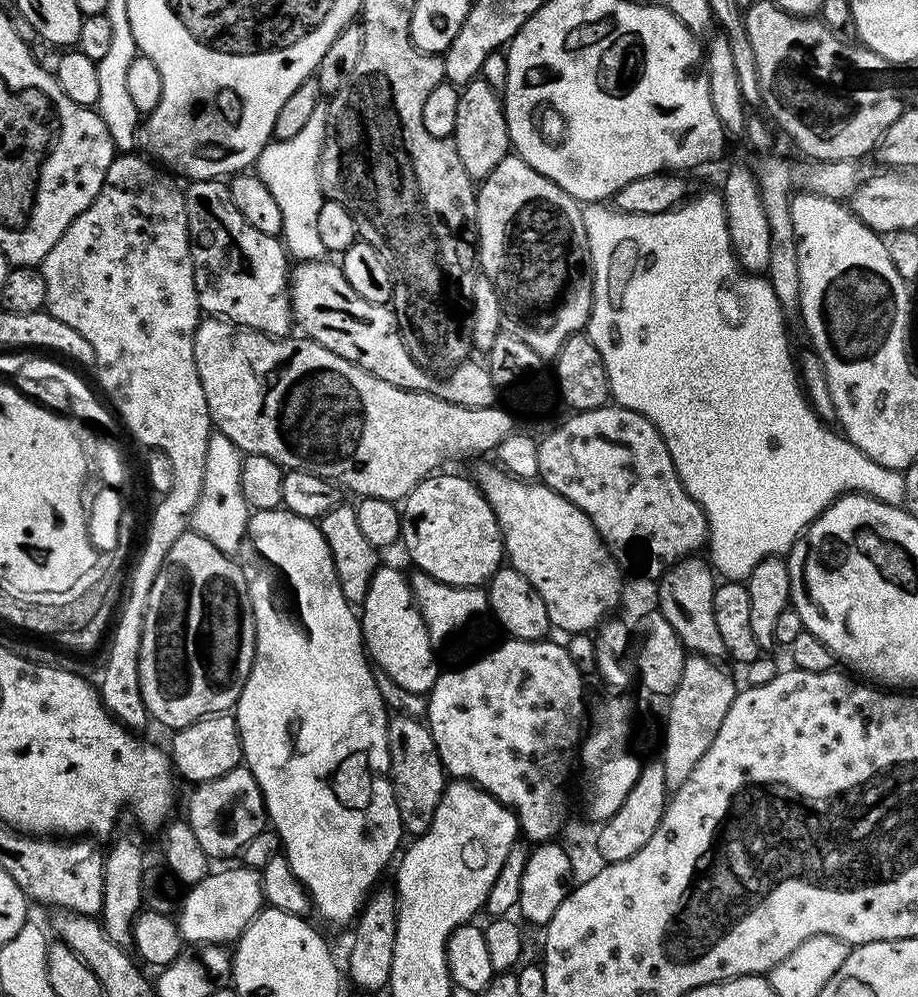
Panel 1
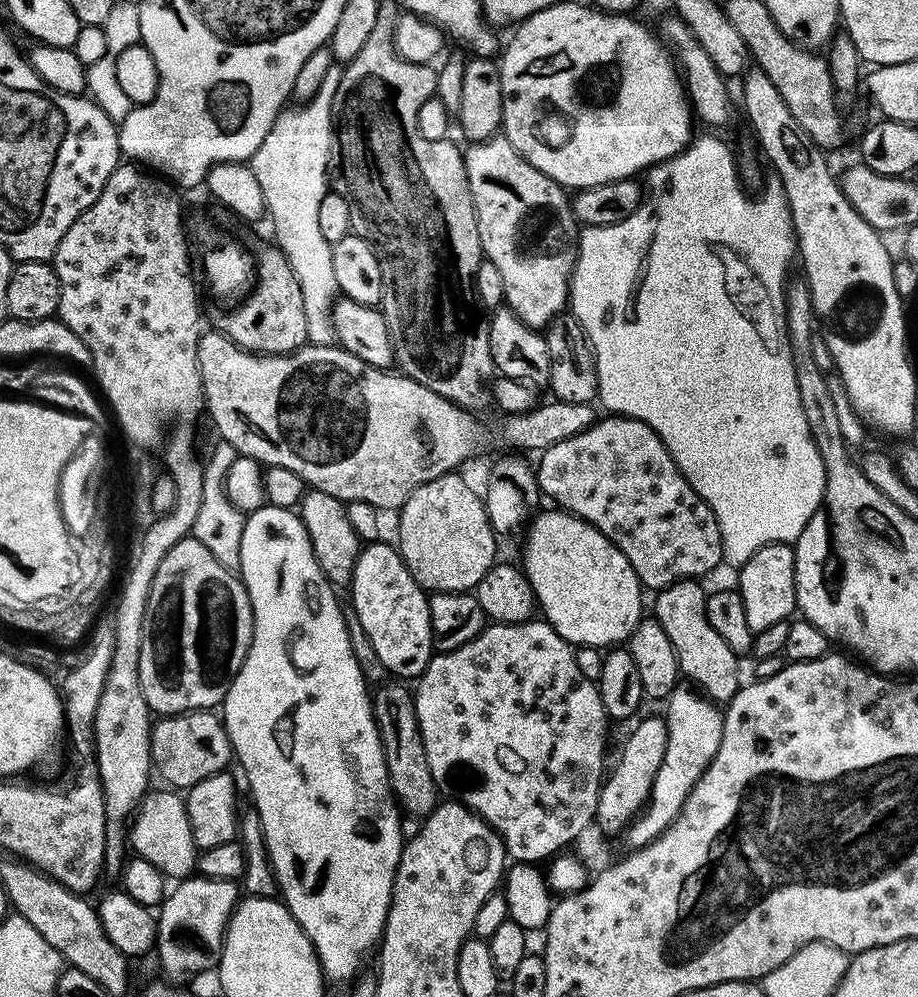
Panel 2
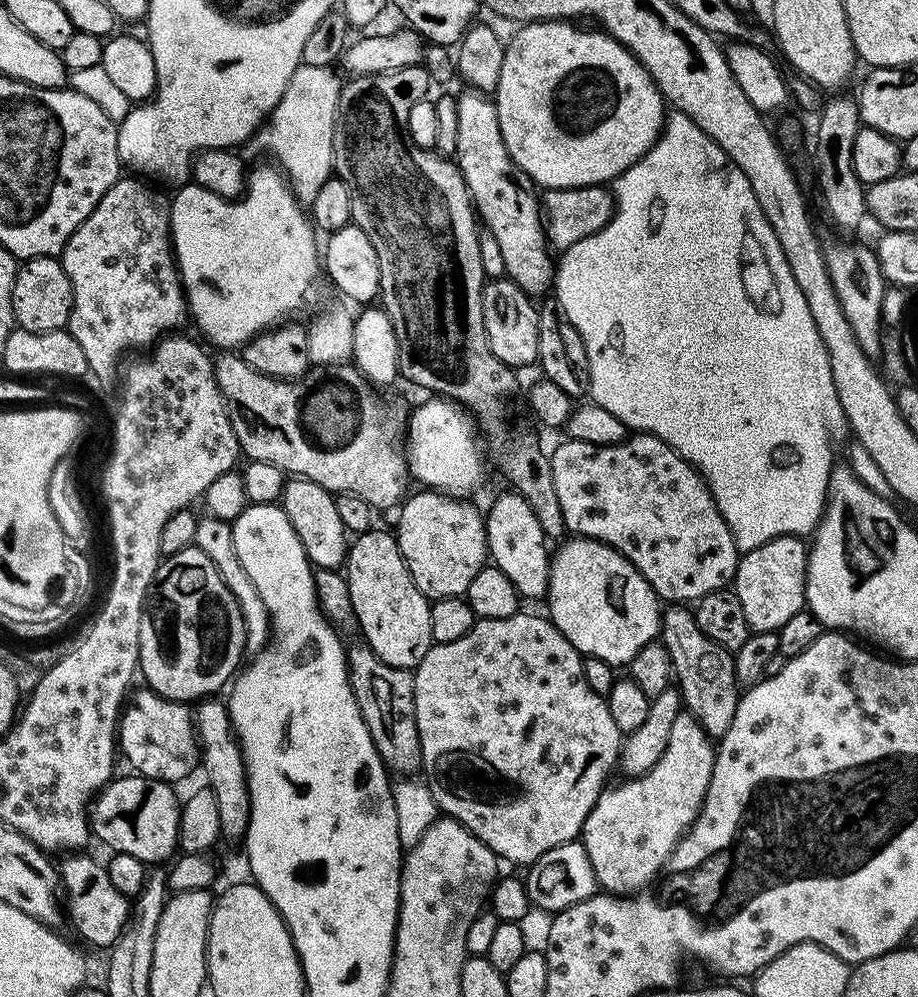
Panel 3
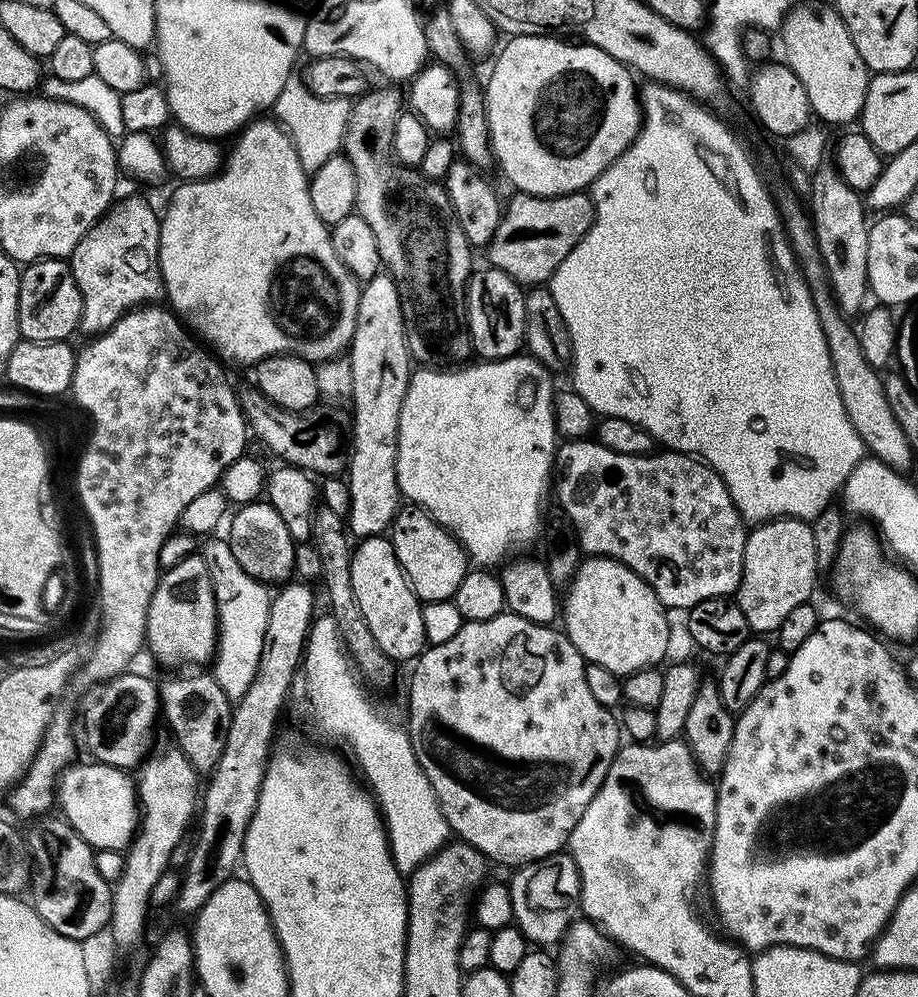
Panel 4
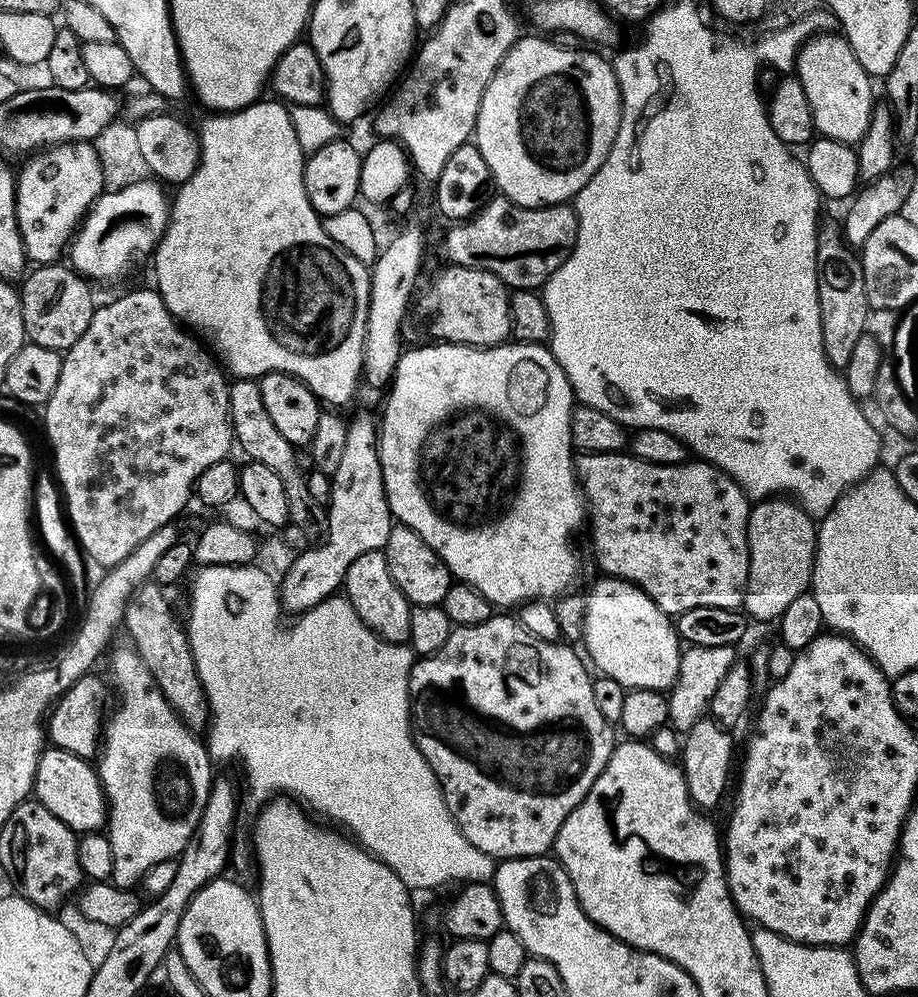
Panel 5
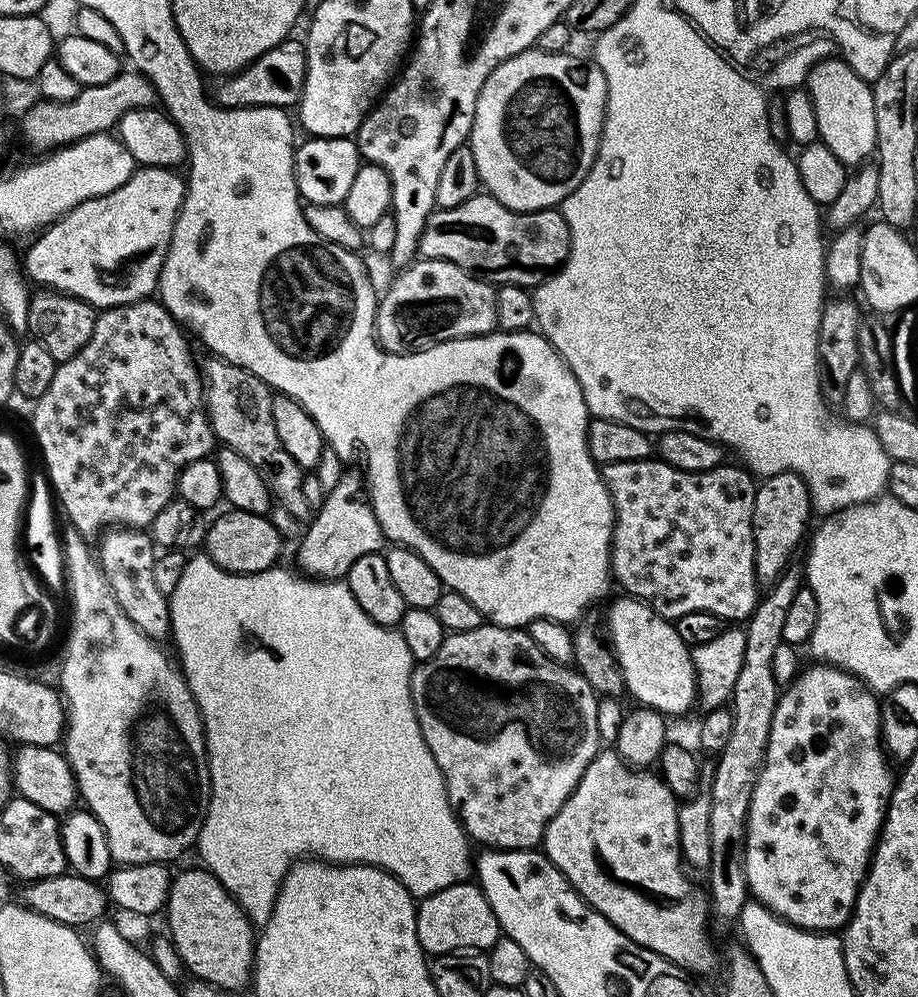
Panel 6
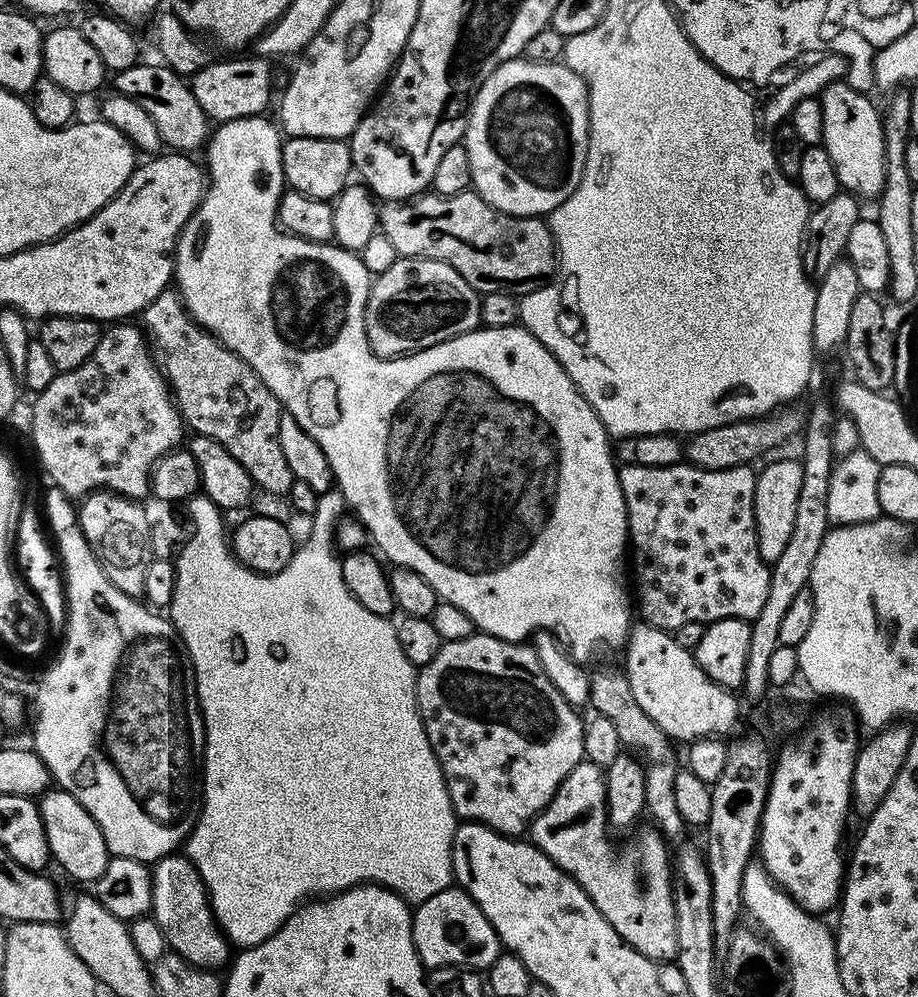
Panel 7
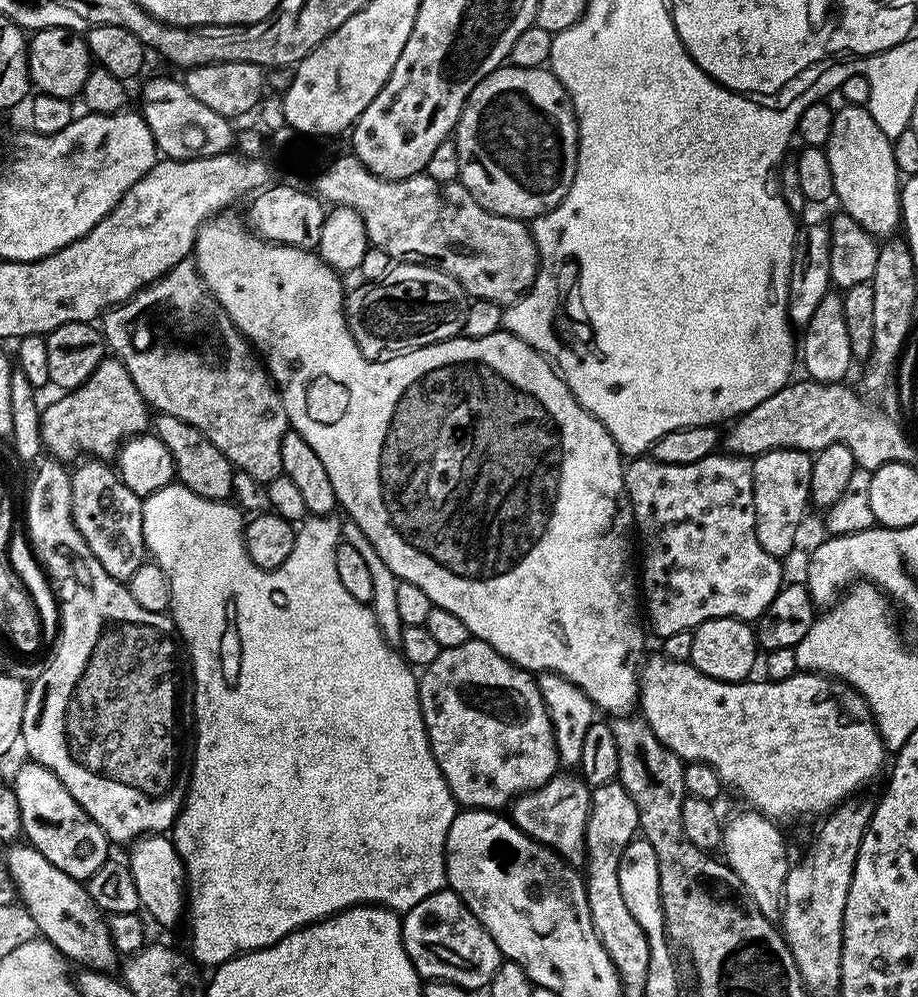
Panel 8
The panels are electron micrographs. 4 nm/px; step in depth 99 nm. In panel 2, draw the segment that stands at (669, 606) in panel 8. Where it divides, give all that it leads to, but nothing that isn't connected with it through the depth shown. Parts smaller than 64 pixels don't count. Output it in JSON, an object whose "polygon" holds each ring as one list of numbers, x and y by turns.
{"polygon":[[615,414,605,417,605,420,604,417,597,419,588,431,574,434,574,438,566,438,566,442,554,442,554,446,539,453,540,465,537,463,534,468,535,483,540,483,541,490,556,503,553,505,573,516,581,516,610,538,610,542,626,554,645,589,659,590,669,588,679,580,704,578,707,572,721,567,724,551,718,518,714,518,714,510,710,510,690,482,686,482,662,438,658,438,658,434,641,420]]}

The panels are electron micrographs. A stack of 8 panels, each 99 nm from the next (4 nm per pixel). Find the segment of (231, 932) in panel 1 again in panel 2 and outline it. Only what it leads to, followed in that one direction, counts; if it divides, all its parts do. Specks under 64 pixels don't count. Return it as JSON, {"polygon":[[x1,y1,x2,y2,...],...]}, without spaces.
{"polygon":[[201,874,181,880,173,888,176,889,165,895,158,909,154,952,160,955,163,975,173,976,168,978,176,981,187,972,204,972,219,961,220,951,224,948,224,935,242,892,235,879,212,879]]}

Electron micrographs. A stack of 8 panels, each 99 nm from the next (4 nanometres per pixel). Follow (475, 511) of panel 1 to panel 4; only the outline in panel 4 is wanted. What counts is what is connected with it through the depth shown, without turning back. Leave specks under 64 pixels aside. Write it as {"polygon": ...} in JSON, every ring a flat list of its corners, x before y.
{"polygon":[[404,506,397,511,396,519,390,525,390,539,396,560,418,599,422,602,452,599,458,590,458,582,462,582,470,570,470,557,447,528,432,519,424,509]]}

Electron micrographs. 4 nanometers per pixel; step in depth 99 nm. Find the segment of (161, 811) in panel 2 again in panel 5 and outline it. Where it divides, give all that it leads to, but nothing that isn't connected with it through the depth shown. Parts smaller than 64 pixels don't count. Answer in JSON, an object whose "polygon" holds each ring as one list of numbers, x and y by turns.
{"polygon":[[55,746,43,749,37,764,34,787,35,799,54,818,66,822,77,834,87,834,103,829,108,815,108,801,104,798,104,788,100,784,100,773,95,767,88,765,89,761,83,756,75,756]]}

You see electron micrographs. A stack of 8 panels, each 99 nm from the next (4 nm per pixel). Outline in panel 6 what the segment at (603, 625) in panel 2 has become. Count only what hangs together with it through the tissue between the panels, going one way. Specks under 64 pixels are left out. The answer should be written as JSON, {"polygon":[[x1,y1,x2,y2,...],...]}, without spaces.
{"polygon":[[623,598,612,604,612,609,606,616,606,632,610,637,610,643,615,651,616,660,620,663,620,669,624,675,624,686,627,695,633,696,636,702,643,707,653,708,656,712,664,713,665,717,680,716,688,712,697,703,696,695,696,671,692,665,692,653,686,642,678,638,678,630,673,621,659,616,648,604,643,604,635,598]]}

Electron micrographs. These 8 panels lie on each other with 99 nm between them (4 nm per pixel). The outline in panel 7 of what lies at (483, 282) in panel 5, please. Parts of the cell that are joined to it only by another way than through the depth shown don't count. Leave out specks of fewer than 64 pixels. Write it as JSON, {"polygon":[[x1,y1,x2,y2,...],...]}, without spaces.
{"polygon":[[405,256,398,258,390,270,379,273,371,281,368,289,368,301,364,311,364,325,366,326,366,338,372,351,381,358,402,356,414,352,421,352,430,346,438,346,447,340,453,340,467,332,475,332,481,327,480,322,480,297,481,293,471,288,446,262,437,260,423,260,417,256]]}

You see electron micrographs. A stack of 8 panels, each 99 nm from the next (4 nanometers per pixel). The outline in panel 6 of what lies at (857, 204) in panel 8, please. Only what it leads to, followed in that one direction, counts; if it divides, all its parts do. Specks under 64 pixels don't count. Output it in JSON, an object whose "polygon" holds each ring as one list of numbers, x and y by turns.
{"polygon":[[831,58,818,61,809,70,806,91,814,102,819,143,834,150,834,158,838,158,845,166,863,165,876,151,874,94,871,83,860,78,845,59]]}

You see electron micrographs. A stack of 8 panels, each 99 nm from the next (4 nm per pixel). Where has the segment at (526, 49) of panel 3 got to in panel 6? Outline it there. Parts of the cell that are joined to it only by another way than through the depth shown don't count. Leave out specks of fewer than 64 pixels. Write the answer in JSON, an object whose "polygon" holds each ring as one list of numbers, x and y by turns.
{"polygon":[[539,50,519,52,511,56,506,62,502,62,486,78,481,93,478,94,477,109,474,110,474,120,470,135,470,147,473,152,474,162,477,163,477,174,479,183,486,189,487,195,493,196,502,206,506,206,515,212,537,212,543,208,556,208,563,204,564,199,586,178,590,166,600,149,600,135,604,129,604,116,608,112,608,91,606,90,606,78,602,70,595,62,588,64,579,60,576,56,570,56,567,51,548,53]]}

